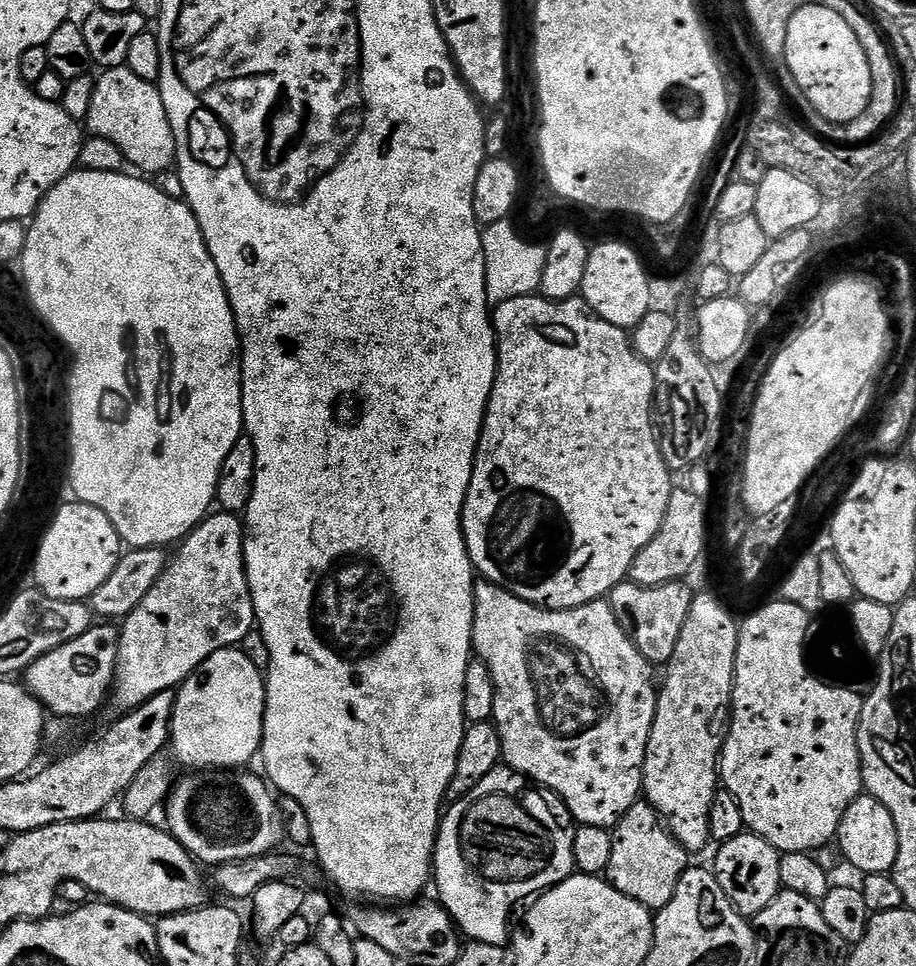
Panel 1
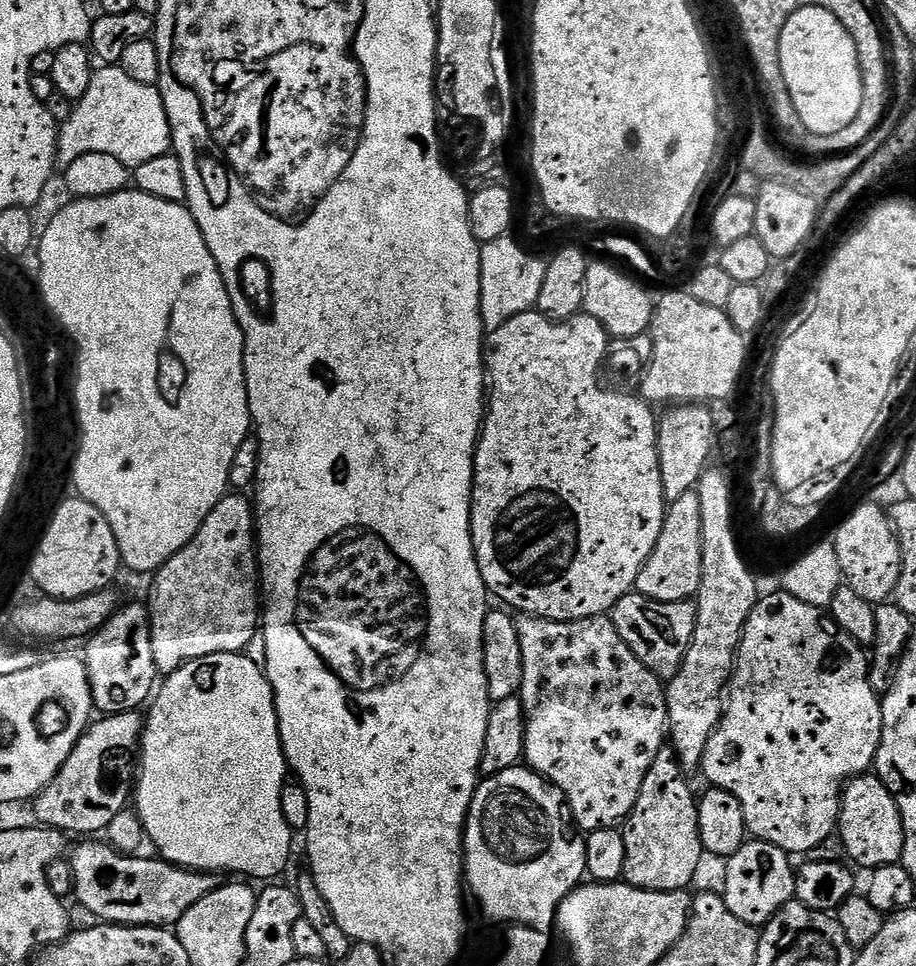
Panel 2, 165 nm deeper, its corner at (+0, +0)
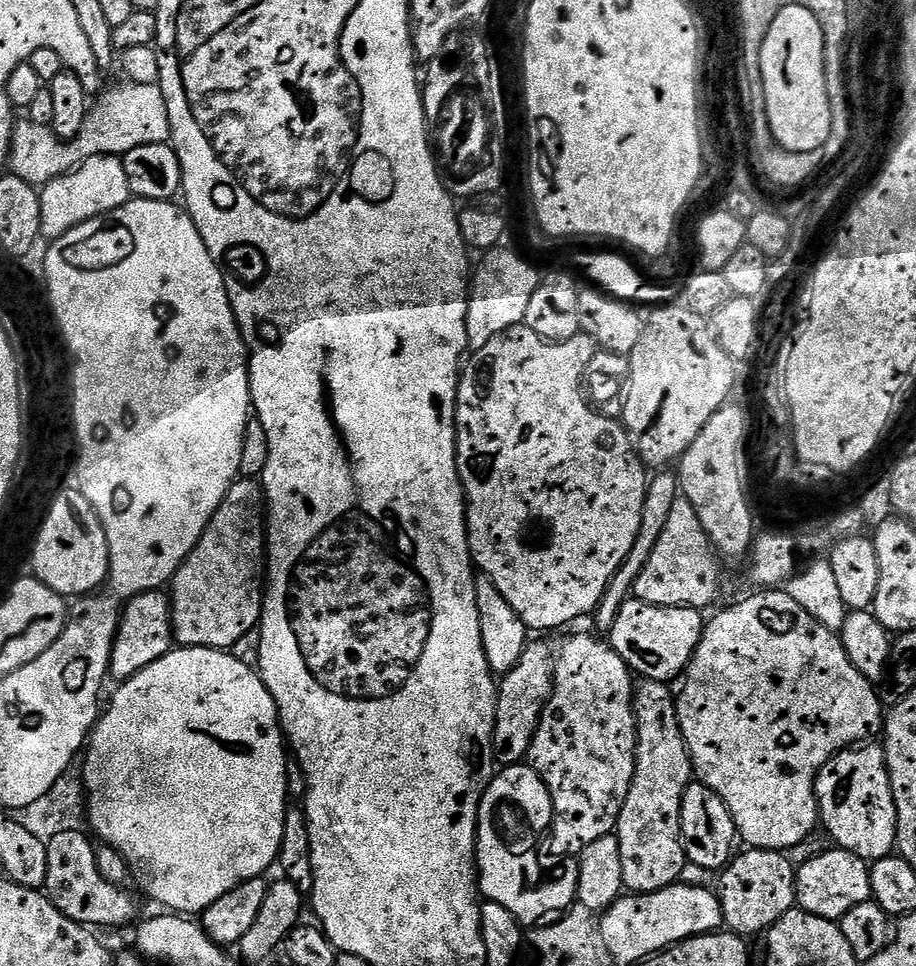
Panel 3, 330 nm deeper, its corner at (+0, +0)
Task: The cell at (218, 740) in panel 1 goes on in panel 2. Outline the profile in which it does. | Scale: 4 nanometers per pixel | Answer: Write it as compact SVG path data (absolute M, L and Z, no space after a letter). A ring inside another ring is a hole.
M239 652L210 654L206 658L186 662L177 672L169 672L163 677L162 683L155 689L154 695L147 705L143 722L144 730L138 749L138 775L134 780L134 811L142 822L151 847L157 848L160 851L157 853L163 859L167 860L169 864L177 864L179 868L190 868L194 872L211 872L213 874L241 872L244 875L241 877L251 878L253 881L275 881L279 877L276 875L287 866L288 859L292 856L294 831L287 824L282 812L281 794L289 779L290 769L288 759L284 757L284 747L280 741L276 699L265 669L254 666L248 656Z

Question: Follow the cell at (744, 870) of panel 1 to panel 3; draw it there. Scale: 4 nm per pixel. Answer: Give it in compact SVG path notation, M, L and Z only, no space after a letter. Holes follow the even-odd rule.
M765 848L744 850L744 853L733 855L730 863L719 873L720 888L718 895L724 923L727 931L735 932L741 938L749 938L755 932L767 933L773 922L782 918L796 904L796 868L790 863L784 852L771 852Z

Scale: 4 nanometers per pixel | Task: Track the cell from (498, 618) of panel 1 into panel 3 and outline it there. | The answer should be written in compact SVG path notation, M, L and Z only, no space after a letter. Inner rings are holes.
M591 635L570 637L555 653L552 693L526 757L527 763L547 786L552 799L550 837L552 852L559 858L579 857L590 842L615 833L636 765L636 711L632 705L634 673L612 649L611 643L604 641L603 644L599 635Z

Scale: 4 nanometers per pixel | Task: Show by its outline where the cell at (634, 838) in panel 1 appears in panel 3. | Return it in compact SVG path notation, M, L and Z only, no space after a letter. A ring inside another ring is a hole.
M641 679L634 688L636 765L614 835L622 850L622 878L632 894L669 888L680 880L688 855L682 838L682 798L693 783L692 759L678 722L676 696L662 680Z

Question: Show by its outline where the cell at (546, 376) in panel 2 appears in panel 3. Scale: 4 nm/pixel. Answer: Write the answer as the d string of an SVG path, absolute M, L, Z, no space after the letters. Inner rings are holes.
M524 323L510 330L502 330L486 342L486 346L475 349L467 357L460 373L460 385L456 391L456 465L460 481L464 487L464 499L468 513L468 548L472 551L475 567L485 576L489 576L502 590L502 598L514 606L514 614L536 634L548 634L551 628L564 628L584 615L596 611L608 583L626 562L631 547L642 526L643 503L646 502L649 469L640 461L640 455L632 448L628 431L619 419L599 416L597 409L590 403L585 392L588 367L598 350L596 341L583 334L570 338L561 344L544 340Z

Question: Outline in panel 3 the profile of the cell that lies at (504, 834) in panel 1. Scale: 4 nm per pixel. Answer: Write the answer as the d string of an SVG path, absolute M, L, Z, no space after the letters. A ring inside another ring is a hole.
M521 762L518 764L509 764L501 767L499 771L493 775L491 782L488 784L487 790L484 791L484 797L480 803L478 810L478 822L476 823L476 866L478 869L478 891L485 901L497 904L498 906L506 906L506 910L510 910L510 914L514 914L514 918L528 930L537 928L545 928L548 924L557 924L560 917L565 915L571 909L572 905L577 903L576 887L578 886L578 866L576 860L572 858L565 859L564 864L556 872L553 880L544 880L544 876L540 873L540 852L536 847L540 844L540 835L547 833L552 827L552 799L548 793L547 786L542 782L540 775L533 770L531 764Z

